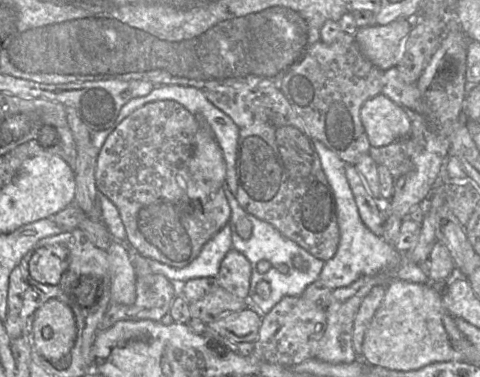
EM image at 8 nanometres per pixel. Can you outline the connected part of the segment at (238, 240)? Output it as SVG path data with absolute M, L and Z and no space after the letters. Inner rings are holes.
M224 188L224 192L231 210L229 226L233 232L232 246L234 250L245 256L252 266L251 293L255 293L261 281L268 282L271 286L270 294L266 300L260 299L271 305L270 310L284 297L300 297L309 285L318 280L325 262L282 236L267 222L244 211L228 188ZM294 256L300 256L303 259L302 269L292 267Z

